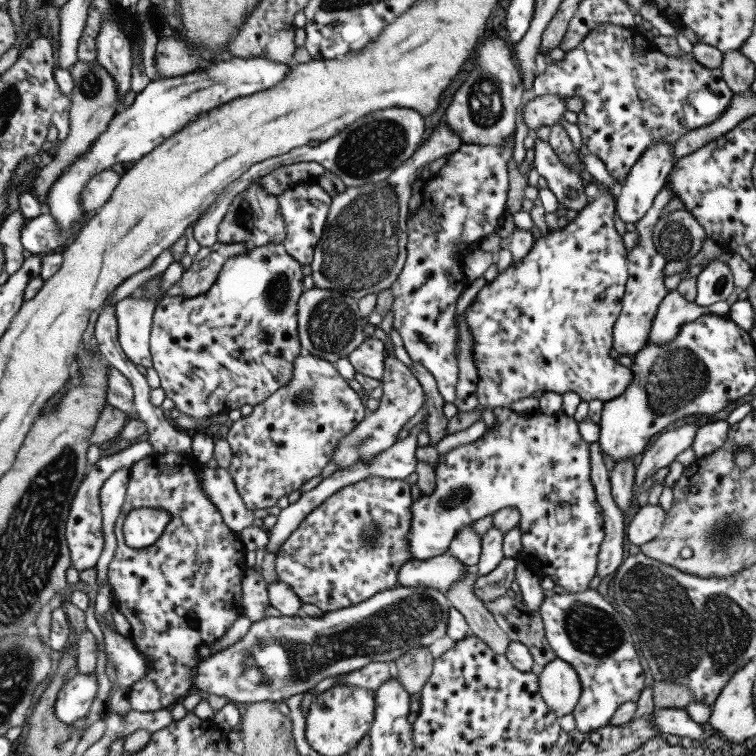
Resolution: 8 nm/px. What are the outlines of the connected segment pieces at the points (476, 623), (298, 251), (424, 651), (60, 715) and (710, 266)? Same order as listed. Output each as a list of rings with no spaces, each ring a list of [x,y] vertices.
[[[469,567],[468,572],[456,584],[453,584],[451,590],[445,594],[452,608],[456,608],[465,618],[472,634],[482,640],[495,654],[506,655],[511,646],[510,637],[495,622],[494,616],[485,608],[483,601],[480,601],[473,592],[473,584],[479,578],[477,569]]]
[[[307,181],[288,187],[288,189],[278,194],[278,204],[282,210],[285,220],[285,232],[287,239],[283,241],[286,252],[292,255],[300,264],[310,264],[313,260],[315,246],[320,243],[324,235],[332,196],[328,195],[326,189],[316,181]]]
[[[419,647],[400,656],[393,663],[398,682],[409,695],[416,694],[424,688],[433,670],[433,661],[429,648]]]
[[[96,672],[90,675],[76,673],[59,690],[54,702],[54,711],[58,720],[72,725],[74,722],[87,717],[90,706],[96,698],[98,680]]]
[[[716,258],[703,265],[697,277],[698,306],[710,306],[720,300],[726,300],[733,290],[737,290],[733,281],[732,269],[726,261]]]

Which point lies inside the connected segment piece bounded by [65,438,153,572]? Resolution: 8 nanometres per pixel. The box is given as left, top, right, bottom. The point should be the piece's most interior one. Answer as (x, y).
(84, 535)

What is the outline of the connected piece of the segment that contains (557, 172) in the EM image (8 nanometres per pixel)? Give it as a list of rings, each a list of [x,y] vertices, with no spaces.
[[[536,138],[535,143],[533,168],[546,179],[548,188],[556,195],[558,202],[575,212],[586,207],[590,203],[584,192],[586,181],[562,164],[548,142]]]

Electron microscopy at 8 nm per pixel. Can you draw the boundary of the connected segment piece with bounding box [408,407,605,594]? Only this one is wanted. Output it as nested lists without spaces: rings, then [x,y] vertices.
[[[496,407],[492,410],[492,414],[496,417],[496,424],[488,426],[480,438],[469,444],[460,445],[446,455],[440,455],[435,468],[436,490],[432,494],[422,493],[420,498],[412,502],[412,528],[408,532],[408,545],[410,545],[412,558],[423,561],[448,552],[450,541],[460,529],[474,523],[475,520],[493,514],[501,508],[512,506],[520,511],[518,528],[521,532],[521,550],[524,550],[535,560],[546,577],[550,577],[554,583],[566,589],[566,593],[578,594],[584,592],[584,590],[589,589],[591,580],[597,575],[597,558],[601,542],[605,537],[603,510],[597,501],[594,483],[591,479],[590,443],[580,436],[576,419],[566,415],[564,411],[547,415],[542,411],[514,412],[509,407]]]

